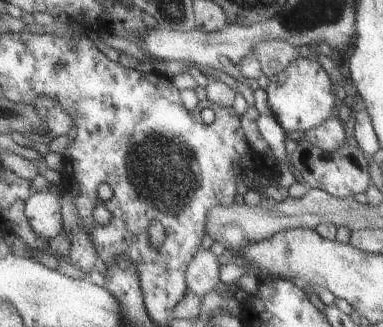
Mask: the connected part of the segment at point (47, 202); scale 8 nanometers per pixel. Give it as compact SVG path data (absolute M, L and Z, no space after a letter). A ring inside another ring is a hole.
M40 180L37 192L31 192L24 202L23 213L27 216L30 230L44 238L50 240L54 238L60 230L60 203L59 196L48 186L44 189L45 183Z

